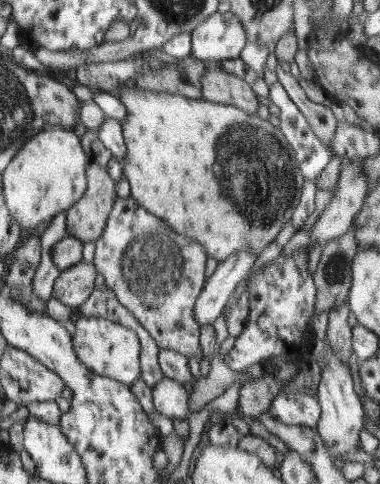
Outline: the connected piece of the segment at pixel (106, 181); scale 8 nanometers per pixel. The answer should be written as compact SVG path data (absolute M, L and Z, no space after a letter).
M93 163L88 168L88 190L67 209L66 234L83 244L97 241L108 224L115 203L115 182L105 167Z

